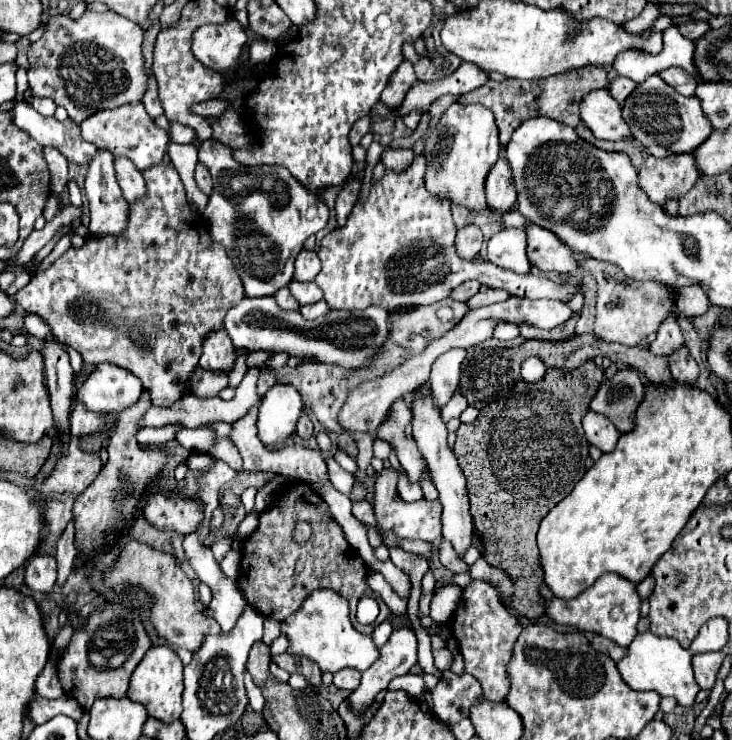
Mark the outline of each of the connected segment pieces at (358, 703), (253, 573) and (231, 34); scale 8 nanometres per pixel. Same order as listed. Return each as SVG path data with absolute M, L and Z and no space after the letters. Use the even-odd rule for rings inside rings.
M408 627L392 631L392 635L390 635L390 639L386 641L386 645L380 647L380 659L378 659L376 663L372 663L372 667L366 669L366 671L362 673L360 687L358 687L356 691L352 691L352 693L346 697L348 707L350 707L356 715L364 715L364 713L370 709L370 705L374 703L376 695L378 695L380 691L384 691L386 685L388 685L394 677L398 677L398 675L406 675L416 663L418 663L417 638L416 635L414 635L414 631L408 629Z
M284 483L280 493L272 499L272 505L260 513L258 527L252 531L248 539L242 541L242 565L238 575L238 587L244 593L248 605L256 609L264 617L272 617L276 621L284 621L288 615L296 613L304 599L316 591L330 587L344 595L350 603L350 619L356 631L364 635L372 635L374 627L378 627L388 615L390 607L382 601L378 593L374 593L368 583L368 567L362 557L352 549L334 515L324 503L310 503L306 493L312 489L306 483ZM294 519L308 519L312 523L312 539L306 545L292 543ZM300 559L300 575L296 575L296 561ZM360 597L372 597L380 605L380 615L372 625L360 625L356 621L356 605Z
M230 13L224 23L202 25L192 33L192 53L210 69L234 69L248 41L244 27Z

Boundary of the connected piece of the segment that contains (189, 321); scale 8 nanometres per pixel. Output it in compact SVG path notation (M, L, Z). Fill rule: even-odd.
M164 157L162 163L156 163L148 169L142 171L144 175L144 181L146 181L146 193L142 199L134 201L130 205L130 213L128 213L128 229L118 233L118 235L104 235L104 237L88 237L86 243L80 247L80 249L68 249L60 259L56 259L46 271L38 273L36 277L30 279L30 283L20 289L14 299L28 311L28 313L36 313L40 315L50 327L52 327L52 333L56 333L56 339L60 339L60 343L76 349L84 363L92 363L92 365L100 365L100 363L114 363L118 367L124 367L128 371L132 371L142 383L144 383L144 389L150 393L150 401L152 405L156 407L172 407L176 401L182 399L184 391L186 391L186 383L192 375L192 371L198 367L198 359L202 355L202 343L204 339L212 333L212 331L218 331L218 329L224 329L224 315L228 313L230 307L238 305L242 299L244 299L244 287L242 287L242 281L234 269L234 263L232 259L228 257L226 249L220 245L220 243L214 243L214 239L210 237L210 231L208 231L208 225L206 221L202 219L202 215L194 213L190 207L188 207L188 201L186 201L186 191L184 191L184 185L178 177L178 171L174 169L174 165Z

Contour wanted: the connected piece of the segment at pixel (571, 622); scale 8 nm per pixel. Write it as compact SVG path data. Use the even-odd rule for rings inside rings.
M606 573L602 575L592 587L584 589L580 595L576 595L574 599L566 601L566 599L558 599L552 597L550 601L546 601L546 609L544 613L556 623L556 625L568 625L574 627L578 631L590 631L590 633L598 633L604 635L608 639L612 639L614 643L618 643L620 647L628 647L638 629L636 623L640 619L640 597L636 593L636 587L632 587L632 583L628 583L626 579L620 579L618 575ZM620 605L622 611L618 617L612 617L612 609Z

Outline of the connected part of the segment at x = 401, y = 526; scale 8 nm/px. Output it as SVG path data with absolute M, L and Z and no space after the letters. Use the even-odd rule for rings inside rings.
M384 469L378 473L378 479L374 483L374 513L376 521L382 531L394 531L400 539L420 539L420 541L434 541L442 535L440 531L440 515L442 507L440 501L418 501L418 503L406 503L396 493L396 481L398 473L396 469Z

